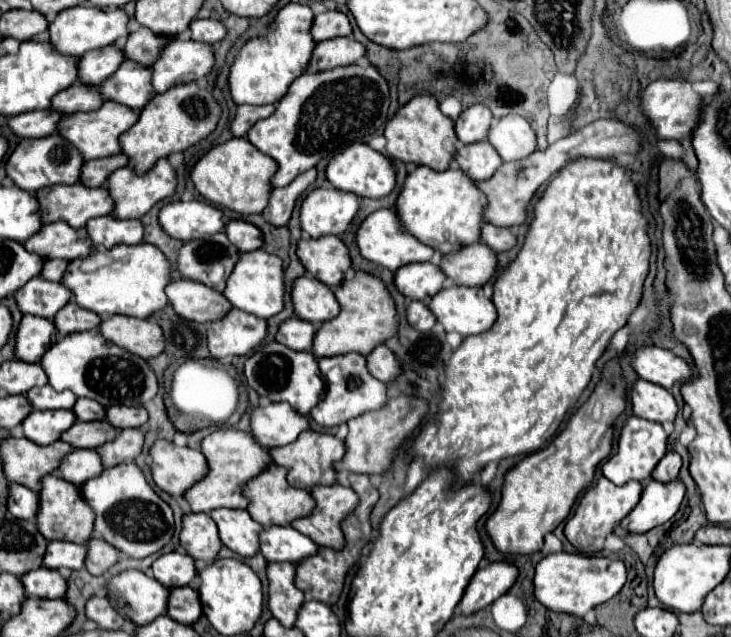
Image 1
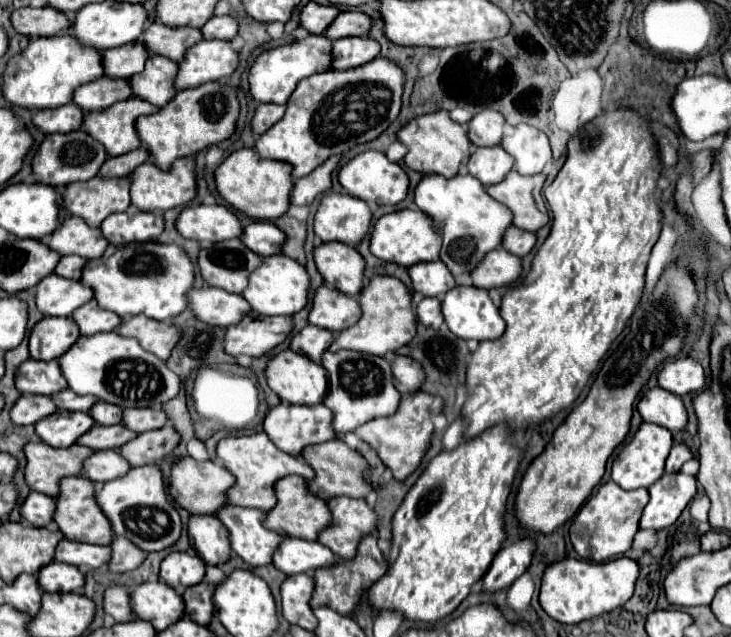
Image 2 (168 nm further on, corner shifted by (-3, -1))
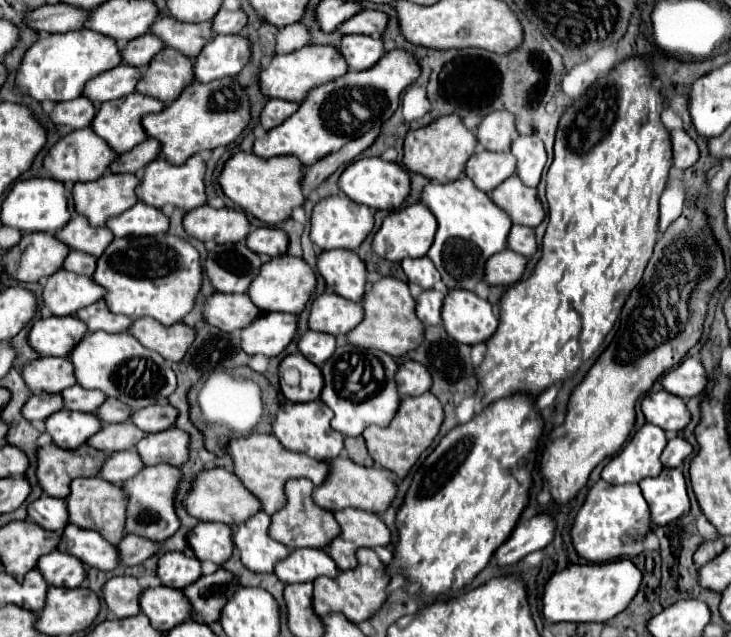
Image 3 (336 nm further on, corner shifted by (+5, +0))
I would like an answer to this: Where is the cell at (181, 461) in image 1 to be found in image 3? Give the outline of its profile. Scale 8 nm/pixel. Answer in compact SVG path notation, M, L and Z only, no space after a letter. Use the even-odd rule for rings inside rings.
M211 468L211 470L203 470L199 474L199 478L195 480L195 484L185 500L185 508L197 520L223 522L227 526L237 526L239 522L245 522L247 518L255 516L261 510L261 502L257 496L253 496L243 486L243 482L235 474L227 472L225 468Z

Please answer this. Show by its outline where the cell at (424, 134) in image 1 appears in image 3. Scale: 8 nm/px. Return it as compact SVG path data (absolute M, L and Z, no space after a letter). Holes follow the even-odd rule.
M457 114L441 116L425 128L407 132L403 164L407 166L409 172L415 172L429 180L447 184L451 180L457 180L463 174L465 162L475 152L475 146L477 146L477 136L463 124L463 120Z

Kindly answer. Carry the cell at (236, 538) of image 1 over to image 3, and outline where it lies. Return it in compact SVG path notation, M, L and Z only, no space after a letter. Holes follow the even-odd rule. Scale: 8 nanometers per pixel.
M259 512L233 532L241 562L253 572L273 572L275 564L289 556L289 548L269 536L269 524L269 514Z

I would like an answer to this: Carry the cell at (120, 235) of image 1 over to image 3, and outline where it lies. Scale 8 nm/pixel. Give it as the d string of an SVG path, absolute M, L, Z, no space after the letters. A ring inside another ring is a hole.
M137 202L133 208L125 210L121 216L107 222L107 228L115 234L115 238L123 236L155 236L163 234L169 228L169 218L153 206L145 202Z

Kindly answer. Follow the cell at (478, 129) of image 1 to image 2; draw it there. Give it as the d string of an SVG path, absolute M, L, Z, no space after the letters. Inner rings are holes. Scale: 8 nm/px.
M483 109L479 111L471 121L469 121L469 141L475 147L489 147L497 145L499 139L503 137L503 115L493 109Z

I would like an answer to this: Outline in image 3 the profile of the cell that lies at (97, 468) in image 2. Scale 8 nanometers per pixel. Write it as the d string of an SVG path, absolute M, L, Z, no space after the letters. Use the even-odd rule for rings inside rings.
M129 450L129 452L115 452L111 454L103 468L101 468L101 476L107 480L107 482L113 482L113 484L123 484L125 480L133 478L141 468L143 468L143 460L141 456L137 454L137 450Z

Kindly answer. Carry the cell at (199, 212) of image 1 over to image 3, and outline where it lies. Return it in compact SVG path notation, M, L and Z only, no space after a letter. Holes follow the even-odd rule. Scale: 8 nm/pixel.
M209 204L199 206L185 214L183 228L191 238L201 242L213 240L217 244L239 242L249 236L249 220L245 212L233 208L211 208Z

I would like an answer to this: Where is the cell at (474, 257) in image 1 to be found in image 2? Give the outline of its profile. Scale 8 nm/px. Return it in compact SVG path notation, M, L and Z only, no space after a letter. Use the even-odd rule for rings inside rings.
M493 249L471 271L471 279L473 279L475 287L493 289L493 287L503 287L503 285L513 283L519 277L519 273L521 273L519 257L515 257L503 249L501 251Z

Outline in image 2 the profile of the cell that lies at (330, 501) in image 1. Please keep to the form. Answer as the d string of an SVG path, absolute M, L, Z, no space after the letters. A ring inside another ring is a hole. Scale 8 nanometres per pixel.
M333 497L327 501L331 523L319 533L319 543L329 547L341 559L353 559L361 535L375 531L375 511L365 499Z

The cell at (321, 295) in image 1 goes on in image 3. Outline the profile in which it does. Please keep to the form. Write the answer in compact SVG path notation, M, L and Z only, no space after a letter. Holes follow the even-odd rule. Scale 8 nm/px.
M325 292L315 298L309 316L309 328L327 334L347 334L363 320L363 306L339 294Z

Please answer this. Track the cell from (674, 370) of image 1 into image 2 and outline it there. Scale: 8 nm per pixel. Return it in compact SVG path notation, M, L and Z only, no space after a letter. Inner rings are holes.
M675 357L663 363L657 383L675 395L697 393L705 387L705 373L703 367L691 357Z

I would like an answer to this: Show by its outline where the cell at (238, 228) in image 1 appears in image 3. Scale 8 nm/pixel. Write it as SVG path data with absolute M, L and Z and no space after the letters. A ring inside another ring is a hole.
M269 226L253 230L245 242L247 246L251 246L251 250L265 256L283 256L289 246L287 234L281 228L269 228Z

